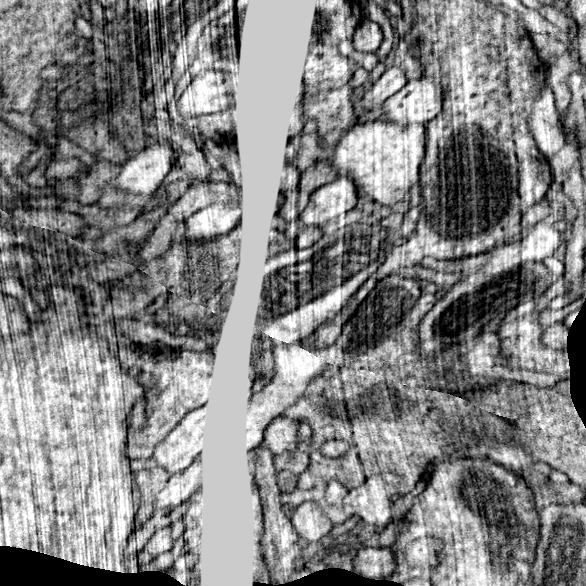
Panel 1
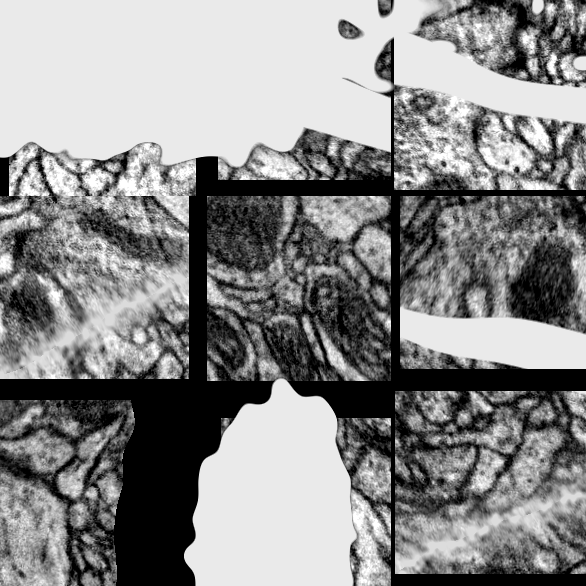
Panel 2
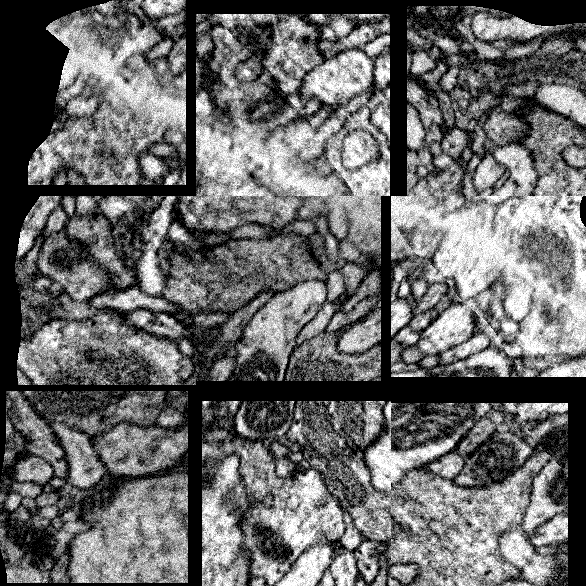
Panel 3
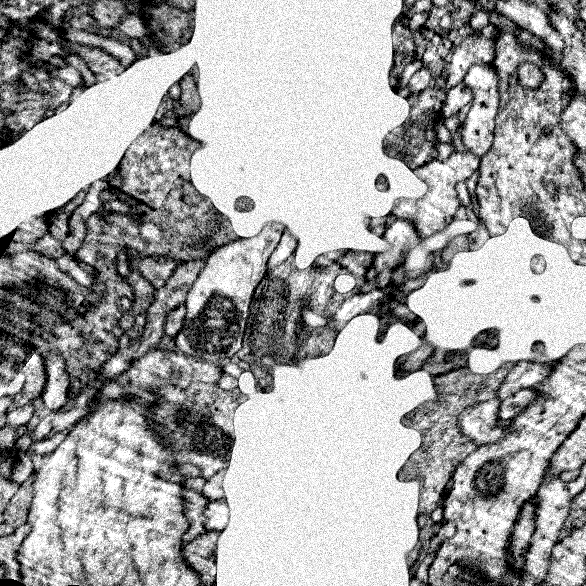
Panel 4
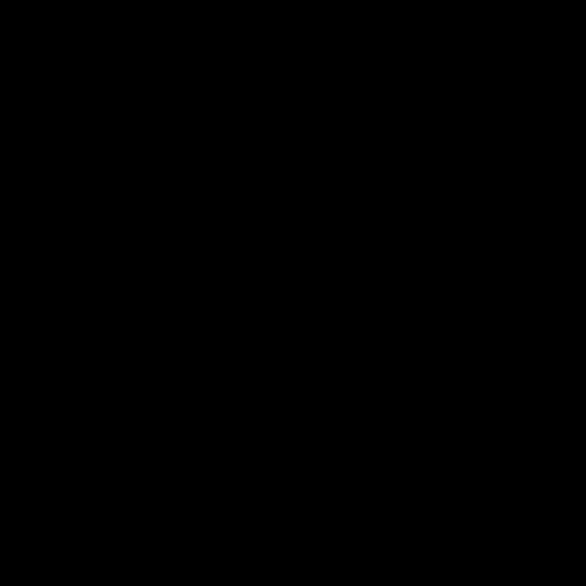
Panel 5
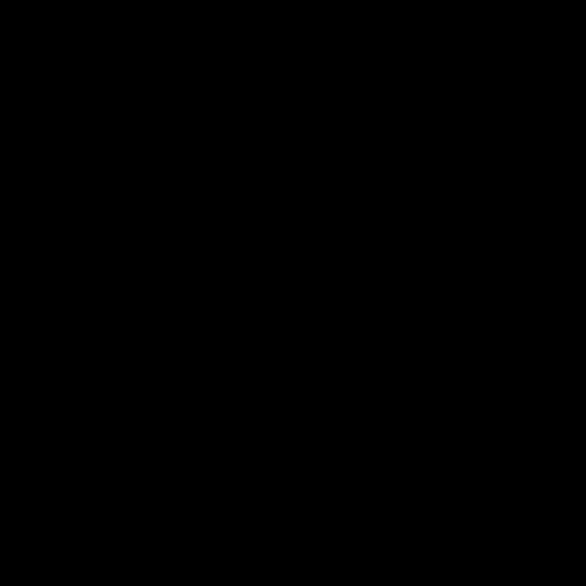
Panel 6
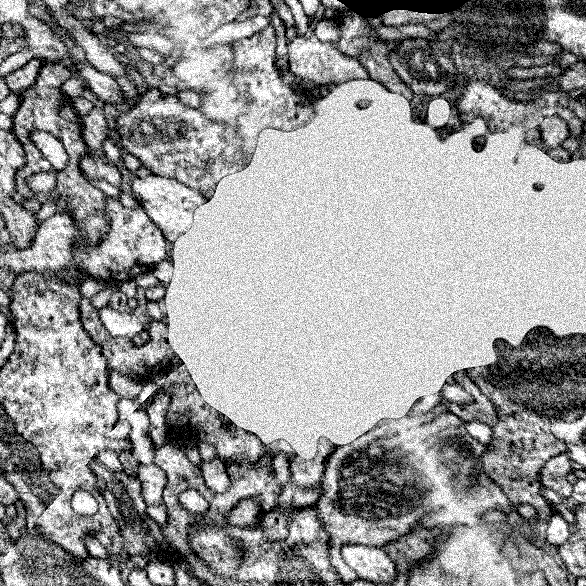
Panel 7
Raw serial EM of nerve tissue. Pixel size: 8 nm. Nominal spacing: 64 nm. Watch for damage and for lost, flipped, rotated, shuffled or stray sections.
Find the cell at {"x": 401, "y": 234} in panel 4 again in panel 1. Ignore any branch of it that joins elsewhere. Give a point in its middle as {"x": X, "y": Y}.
{"x": 335, "y": 198}

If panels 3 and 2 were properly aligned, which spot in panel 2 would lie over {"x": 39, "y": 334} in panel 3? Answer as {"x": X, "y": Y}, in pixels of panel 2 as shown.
{"x": 560, "y": 526}

